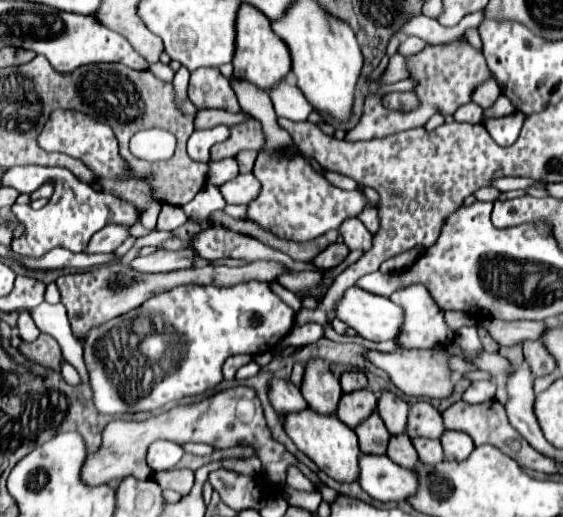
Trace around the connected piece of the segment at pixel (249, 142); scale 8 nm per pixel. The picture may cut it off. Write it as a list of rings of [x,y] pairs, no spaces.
[[[251,118],[247,122],[230,127],[229,140],[212,146],[210,158],[213,162],[229,156],[237,156],[239,150],[261,150],[265,144],[265,134],[261,124]]]

